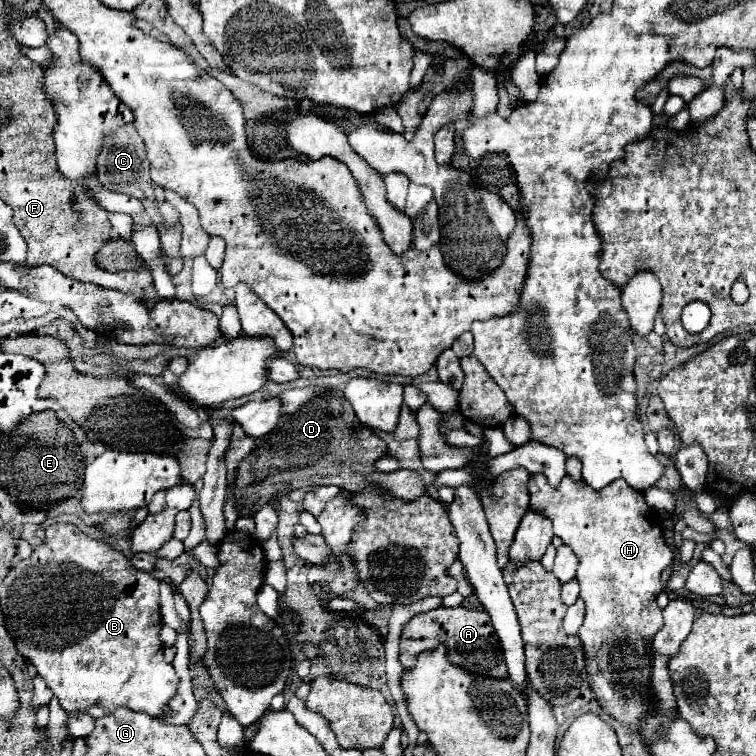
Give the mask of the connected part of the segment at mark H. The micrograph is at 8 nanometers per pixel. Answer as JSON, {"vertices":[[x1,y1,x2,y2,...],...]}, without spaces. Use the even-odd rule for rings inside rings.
{"vertices":[[531,474,527,489,528,493,530,493,530,509,542,513,544,517,548,517,548,519,552,521,552,525,554,525,554,535,560,537,562,543,566,543,566,545,578,555,578,559,580,559,578,573,576,573,576,581,580,583,580,599,586,603,586,619,584,619,584,623,582,623,582,627,580,627,578,637,580,637,582,647,584,647,584,653,586,653,586,661,588,661,588,679,590,679,590,687,592,687,592,691,594,691,594,695,596,695,596,701,600,703,600,707,604,709,604,713,608,713,610,717,618,719,620,723,624,723,626,727,630,727,636,735,640,735,642,729,644,729,642,723,640,723,640,719,644,719,644,717,650,713,650,709,652,709,652,687,650,687,650,683,652,683,652,677,650,677,652,673,650,673,650,671,652,671,652,663,654,663,654,661,652,661,652,641,654,641,654,635,664,627,662,609,656,605,656,597,658,597,660,591,664,589,664,587,662,587,662,581,660,581,660,575,662,575,662,571,664,571,664,569,672,563,672,559,674,559,672,549,670,549,670,547,666,545,666,541,664,541,660,517,658,517,658,515,648,515,648,513,650,513,650,507,646,505,644,495,642,495,640,491,630,489,630,485,626,485,626,481,614,481,614,483,606,485,604,489,594,491,594,489,590,489,584,481,582,481,582,483,574,483,568,475,562,479,562,483,560,483,558,487,552,487,548,484,543,474]]}

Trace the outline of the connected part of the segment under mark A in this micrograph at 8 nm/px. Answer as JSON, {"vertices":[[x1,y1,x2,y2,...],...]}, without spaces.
{"vertices":[[438,607,434,611,414,615,404,627,400,635,400,663,404,669,414,669,416,657,424,651,432,651,438,645,446,645,448,661,458,665,474,675,508,679,508,667,504,663,502,645,498,635,494,633,490,615,486,611,472,611,464,607]]}

